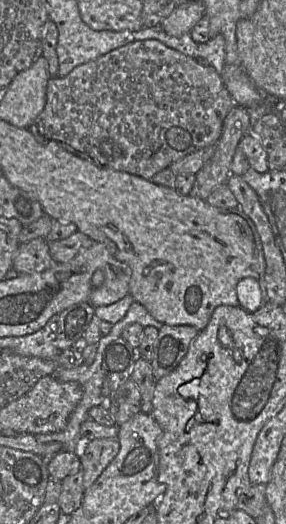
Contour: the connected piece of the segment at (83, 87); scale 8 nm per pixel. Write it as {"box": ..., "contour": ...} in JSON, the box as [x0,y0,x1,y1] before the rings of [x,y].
{"box":[29,40,234,179],"contour":[[[143,40],[79,65],[65,77],[50,77],[45,107],[29,131],[40,143],[60,142],[87,154],[103,168],[152,179],[173,162],[216,144],[224,120],[234,106],[221,76],[212,66],[202,66],[157,40]]]}

